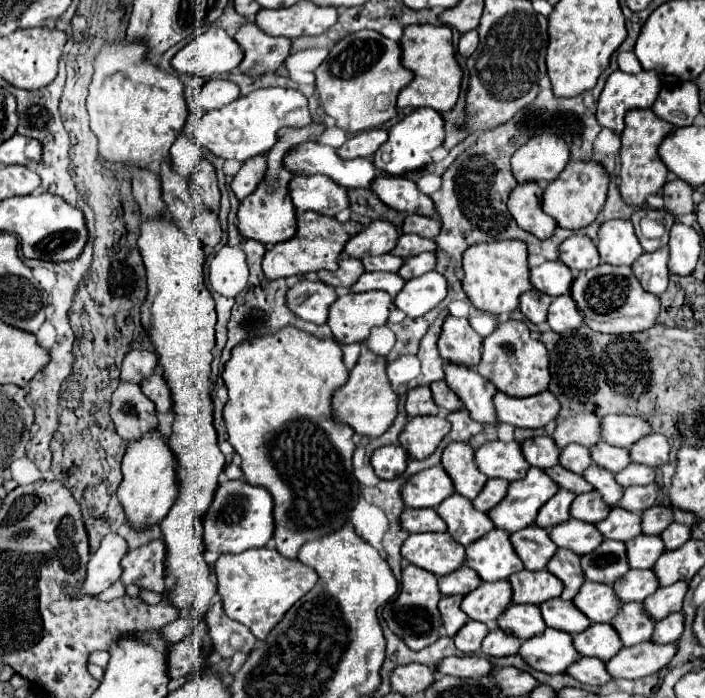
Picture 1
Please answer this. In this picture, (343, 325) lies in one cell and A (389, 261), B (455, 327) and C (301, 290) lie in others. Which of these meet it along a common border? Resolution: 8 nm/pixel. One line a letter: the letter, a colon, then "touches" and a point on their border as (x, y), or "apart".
A: apart
B: apart
C: touches (329, 308)

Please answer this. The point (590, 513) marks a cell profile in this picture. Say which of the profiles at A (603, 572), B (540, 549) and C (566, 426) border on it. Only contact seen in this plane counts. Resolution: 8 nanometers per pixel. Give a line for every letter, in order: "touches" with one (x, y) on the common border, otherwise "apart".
A: apart
B: apart
C: apart

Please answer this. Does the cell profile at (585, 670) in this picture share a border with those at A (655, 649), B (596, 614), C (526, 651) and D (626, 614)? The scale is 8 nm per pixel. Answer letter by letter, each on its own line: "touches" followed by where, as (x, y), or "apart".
A: touches (607, 670)
B: apart
C: touches (571, 664)
D: apart

